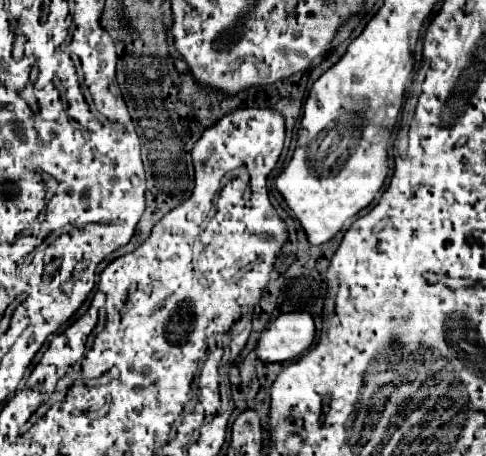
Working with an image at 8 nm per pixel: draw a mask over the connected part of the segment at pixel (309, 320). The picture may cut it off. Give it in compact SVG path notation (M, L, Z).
M285 313L269 323L257 339L257 359L263 363L283 363L309 349L315 337L313 317L309 313Z

